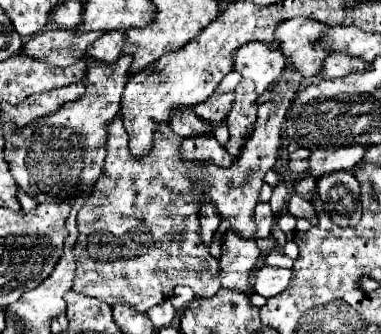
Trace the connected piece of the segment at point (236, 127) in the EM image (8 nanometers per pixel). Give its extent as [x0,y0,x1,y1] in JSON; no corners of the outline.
[224,78,258,156]

